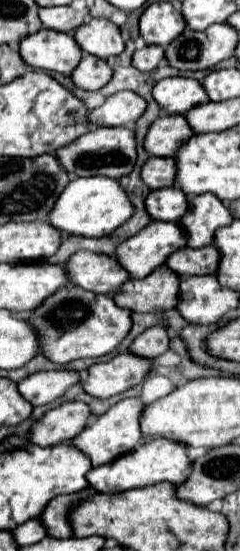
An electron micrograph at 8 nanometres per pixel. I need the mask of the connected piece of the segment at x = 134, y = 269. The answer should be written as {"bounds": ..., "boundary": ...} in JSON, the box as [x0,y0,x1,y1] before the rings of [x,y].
{"bounds":[116,222,186,278],"boundary":[[[150,222],[148,228],[142,228],[130,240],[124,240],[116,258],[130,272],[132,278],[144,278],[162,266],[168,256],[186,246],[184,230],[178,222]]]}

